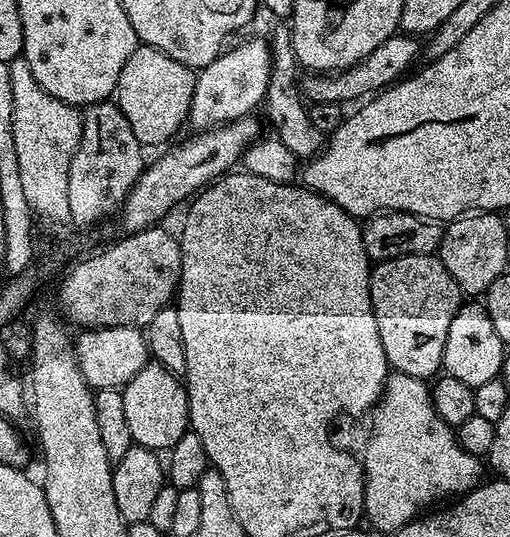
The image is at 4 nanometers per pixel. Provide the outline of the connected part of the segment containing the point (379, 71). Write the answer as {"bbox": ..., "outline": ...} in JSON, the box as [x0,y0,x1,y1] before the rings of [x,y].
{"bbox":[302,33,422,105],"outline":[[[397,33],[386,41],[382,41],[382,45],[378,45],[378,49],[374,49],[374,53],[370,53],[362,61],[350,65],[345,71],[316,73],[308,77],[305,83],[303,80],[302,91],[309,104],[338,103],[348,105],[351,99],[364,101],[405,78],[413,70],[412,62],[419,55],[422,55],[421,40],[415,35]]]}

